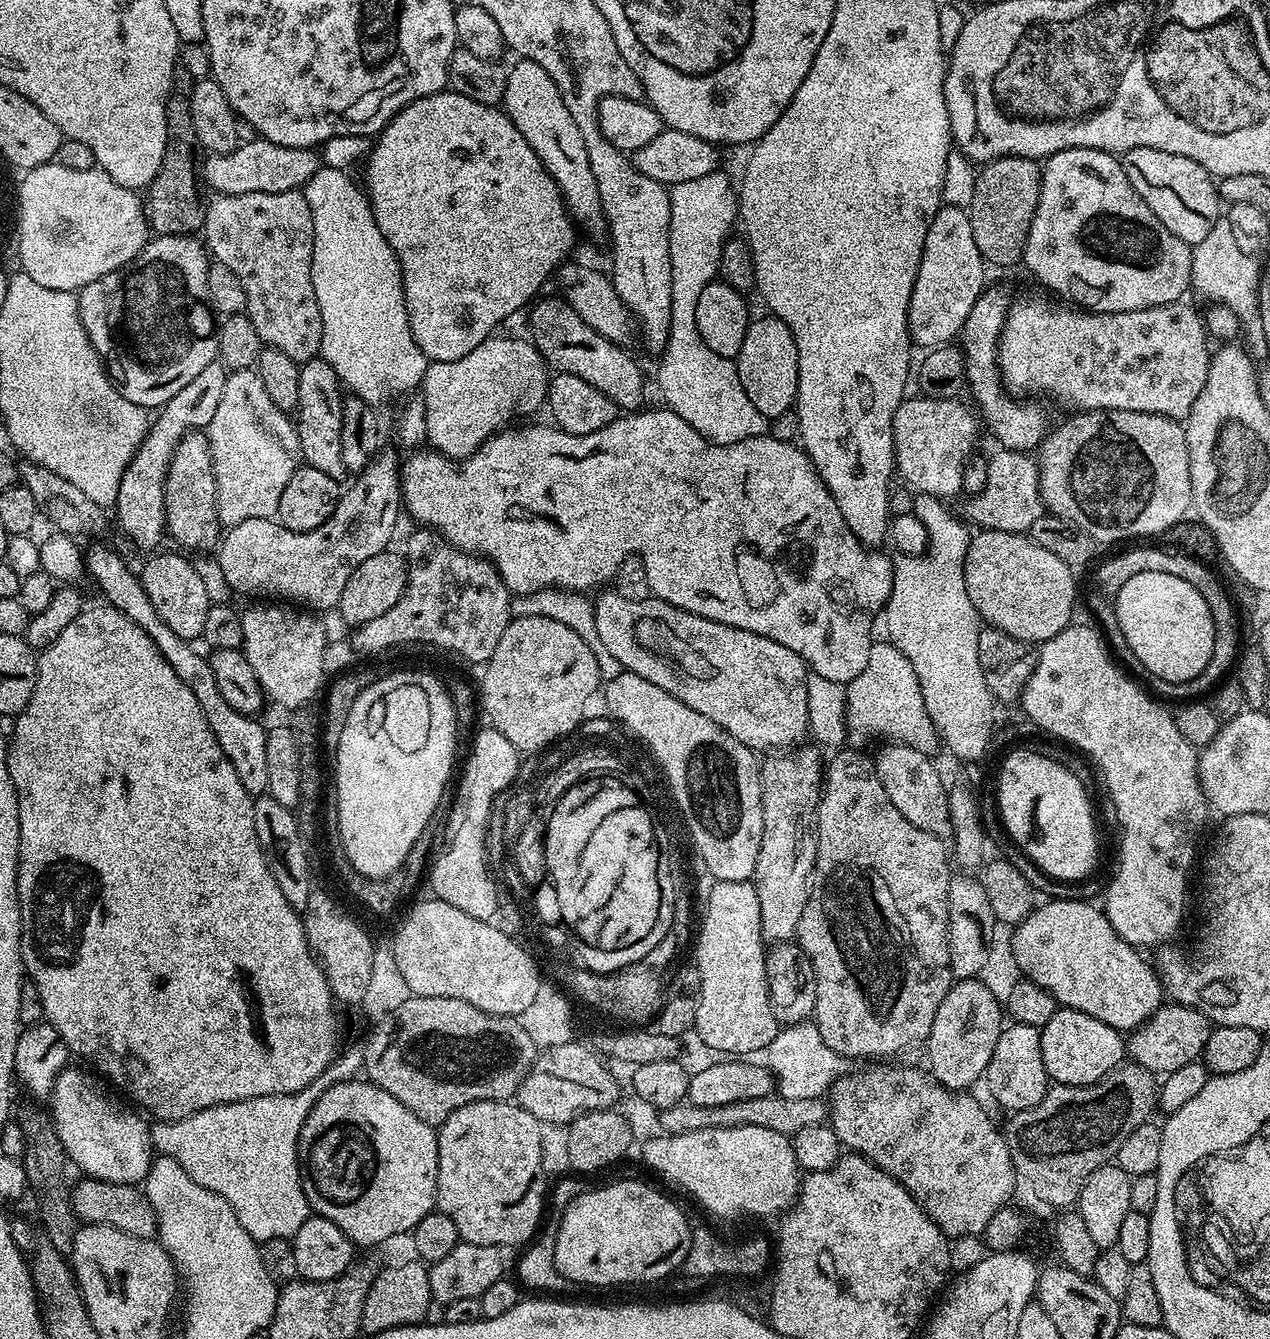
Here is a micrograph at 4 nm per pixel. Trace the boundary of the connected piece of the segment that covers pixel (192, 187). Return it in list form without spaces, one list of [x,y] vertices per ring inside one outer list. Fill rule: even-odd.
[[[173,91],[166,106],[166,154],[162,154],[162,166],[158,166],[158,174],[146,189],[146,215],[153,233],[186,236],[203,229],[206,204],[203,199],[200,201],[202,184],[198,179],[196,152],[198,145],[194,134],[194,118],[190,118],[190,102],[183,91]]]

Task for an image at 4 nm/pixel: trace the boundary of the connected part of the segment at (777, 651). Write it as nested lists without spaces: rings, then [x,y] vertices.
[[[615,590],[604,591],[594,600],[598,638],[602,638],[602,646],[618,658],[623,671],[638,674],[638,678],[646,678],[646,682],[654,682],[654,686],[662,686],[666,694],[678,698],[678,702],[686,702],[690,710],[698,710],[698,714],[710,718],[710,722],[722,726],[726,734],[738,738],[742,746],[757,753],[763,754],[767,748],[792,750],[805,743],[804,736],[809,735],[807,678],[810,668],[794,650],[786,650],[786,646],[762,638],[762,634],[702,618],[665,600],[630,602],[630,598],[622,598]]]

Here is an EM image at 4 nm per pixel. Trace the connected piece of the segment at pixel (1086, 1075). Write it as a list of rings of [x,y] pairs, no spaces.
[[[1057,1007],[1054,1018],[1040,1029],[1042,1062],[1049,1081],[1070,1086],[1086,1086],[1098,1082],[1120,1067],[1126,1056],[1126,1040],[1116,1029],[1090,1018],[1073,1008]]]

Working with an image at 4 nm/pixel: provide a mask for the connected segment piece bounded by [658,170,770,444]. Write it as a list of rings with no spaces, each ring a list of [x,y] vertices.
[[[724,170],[706,174],[703,178],[693,178],[690,182],[678,182],[671,185],[670,198],[670,330],[668,341],[663,352],[659,353],[660,360],[660,392],[664,395],[663,403],[672,409],[678,418],[686,418],[698,434],[702,434],[712,444],[733,444],[746,438],[765,435],[770,428],[769,417],[763,416],[746,398],[746,390],[742,390],[742,382],[738,378],[735,360],[722,358],[722,354],[714,354],[710,346],[698,334],[698,318],[694,318],[694,310],[698,306],[698,297],[702,290],[717,279],[724,245],[732,223],[737,223],[740,215],[738,188]]]

